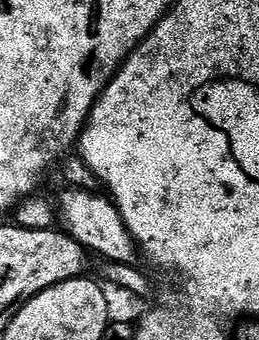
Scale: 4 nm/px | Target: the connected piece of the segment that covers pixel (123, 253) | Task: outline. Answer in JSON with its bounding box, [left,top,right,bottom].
[58,189,139,265]

